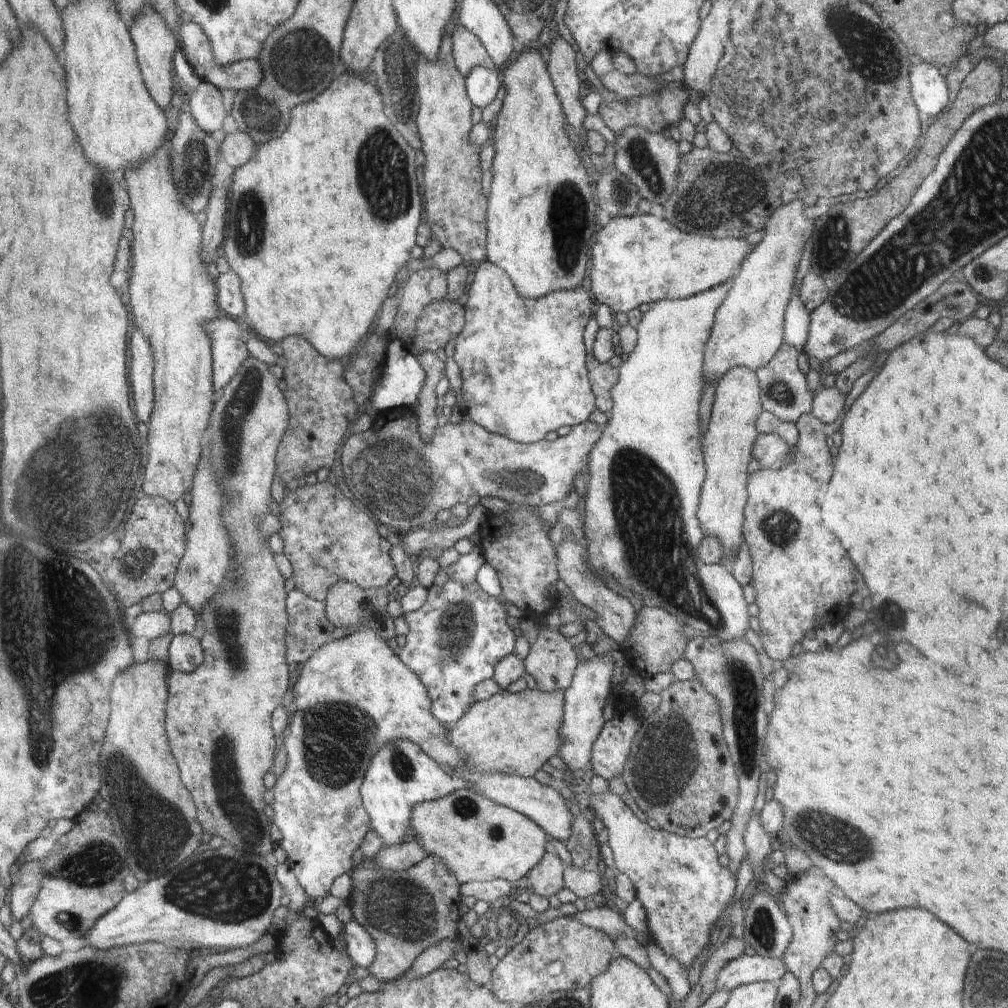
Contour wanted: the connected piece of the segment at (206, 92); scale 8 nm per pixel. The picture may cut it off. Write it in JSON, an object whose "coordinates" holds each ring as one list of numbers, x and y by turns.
{"coordinates":[[200,81,193,92,190,92,191,115,210,134,222,129,227,116,221,92,222,90,208,81]]}

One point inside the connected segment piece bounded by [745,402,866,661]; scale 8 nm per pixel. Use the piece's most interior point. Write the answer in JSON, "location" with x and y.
{"location":[803,579]}

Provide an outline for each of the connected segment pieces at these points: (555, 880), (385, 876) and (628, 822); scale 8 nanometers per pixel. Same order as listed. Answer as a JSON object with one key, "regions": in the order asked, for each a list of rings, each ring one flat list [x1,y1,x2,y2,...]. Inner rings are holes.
{"regions":[[[555,851,545,854,543,860,527,874,526,885,534,888,538,896,550,897,564,888,563,884,564,862,558,857]],[[432,854,417,862,410,869,388,871,372,864,366,863,356,867,351,877,353,889,351,890,349,906,353,919,359,922,372,937,375,944,375,957,368,967,369,974,374,975,378,981,394,982,399,978,406,978,411,974,414,961,431,946,441,944,442,941,461,939,460,926,462,920,462,881,459,881,444,860]],[[606,790,603,793,591,792,589,814,598,817,607,828,609,846,614,854,615,866,634,883,636,896,647,914,647,928,650,940,662,947,667,955,672,956,688,969,700,950,710,942,714,922,722,910,730,904,736,892,734,873,718,864,718,854,714,845,706,837,693,839,665,831,652,829,648,823,642,823,620,796]]]}

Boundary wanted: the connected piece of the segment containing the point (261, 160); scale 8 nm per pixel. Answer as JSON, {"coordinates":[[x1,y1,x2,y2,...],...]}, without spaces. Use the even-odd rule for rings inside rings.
{"coordinates":[[347,71,335,78,328,89,322,93,322,98,314,98,314,102,306,102,294,110,294,126,290,126,290,134,282,134,274,142,257,145,256,154,246,166,239,166,234,173,230,190,230,224,226,226,226,240,224,240,224,256,230,268,242,278,243,297,245,300,244,322,250,330,256,332,259,338,272,344,283,340,284,336,302,336,312,344,327,359,348,358,349,352,356,346,356,342,370,330,382,302,388,296,388,290,396,279,396,272,406,264,410,258,410,250,416,244,416,228,422,216,422,200,418,194,416,182,416,162,414,150,402,138,401,131,392,121,386,118,383,111,384,99,380,90,366,82,364,75],[258,196,262,196,262,240,258,240]]}

